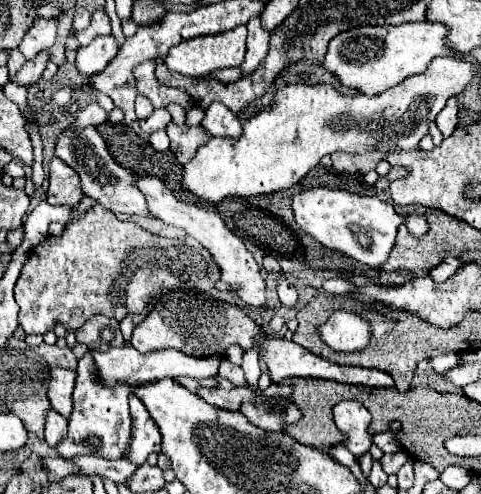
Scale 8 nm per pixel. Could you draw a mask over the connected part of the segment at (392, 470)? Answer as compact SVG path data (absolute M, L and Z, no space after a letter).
M400 450L396 454L384 454L380 462L382 462L386 474L398 474L398 470L406 464L406 460L408 460L408 452Z

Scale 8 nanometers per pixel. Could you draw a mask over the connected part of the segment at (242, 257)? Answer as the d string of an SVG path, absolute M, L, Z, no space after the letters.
M156 176L139 177L138 188L146 196L146 202L150 206L150 212L156 218L164 220L170 226L176 226L176 228L186 230L190 236L194 236L210 252L212 260L220 268L220 280L226 282L226 284L234 284L236 286L236 294L242 298L244 304L255 307L265 305L267 286L264 278L262 278L262 274L260 274L260 268L258 268L254 256L246 250L244 242L226 228L226 224L222 222L222 218L220 218L218 212L210 212L210 210L198 208L194 204L184 204L184 202L176 200L172 196L172 192Z

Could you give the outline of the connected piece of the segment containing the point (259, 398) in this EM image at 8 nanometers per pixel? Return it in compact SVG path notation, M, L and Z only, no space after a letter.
M254 388L252 392L254 392L254 402L242 402L240 412L258 428L276 432L302 418L300 408L292 404L288 398L264 396L260 388Z

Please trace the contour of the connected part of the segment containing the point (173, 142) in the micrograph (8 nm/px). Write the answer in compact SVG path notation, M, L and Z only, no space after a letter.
M170 104L166 106L166 110L172 116L170 124L166 126L166 134L170 138L170 152L176 156L178 164L184 166L186 162L190 162L190 158L194 158L194 152L212 136L202 126L188 126L186 110L182 106Z

